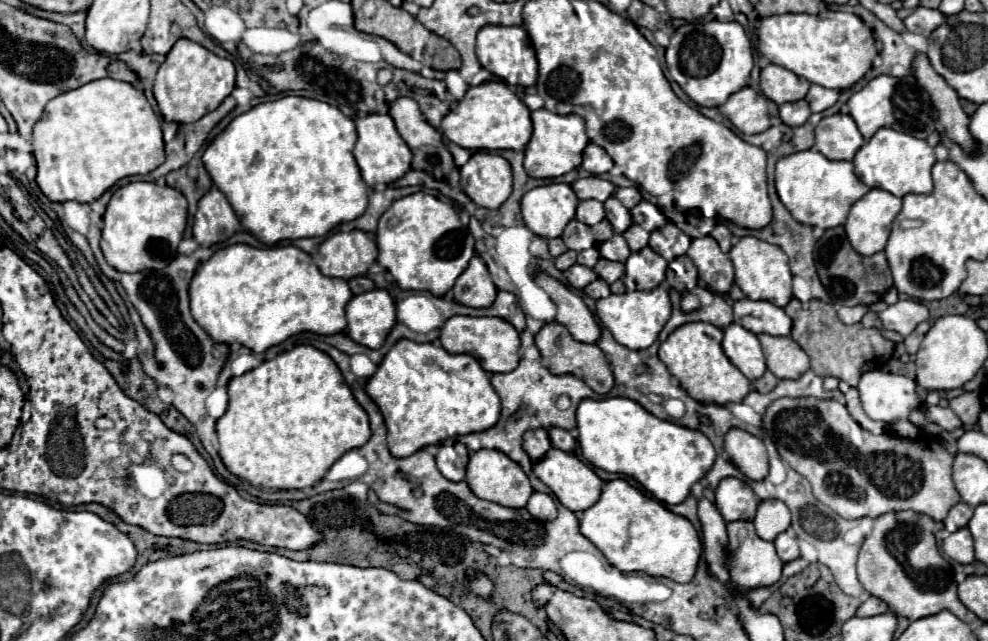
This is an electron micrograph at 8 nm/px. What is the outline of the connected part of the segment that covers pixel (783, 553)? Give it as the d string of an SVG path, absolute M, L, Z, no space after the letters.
M784 531L780 533L776 539L774 539L774 545L776 545L776 551L778 551L778 557L788 563L788 561L794 561L800 557L800 547L798 547L798 537L790 531Z

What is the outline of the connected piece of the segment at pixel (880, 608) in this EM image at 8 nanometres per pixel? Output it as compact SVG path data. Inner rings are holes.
M868 597L856 611L858 617L872 617L872 615L880 615L880 613L886 613L888 611L888 605L884 601L880 601L878 597Z

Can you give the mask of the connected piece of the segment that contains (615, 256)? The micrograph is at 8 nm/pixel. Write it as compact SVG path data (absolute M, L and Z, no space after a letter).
M614 235L612 239L600 243L598 245L598 251L600 251L600 255L604 259L608 259L608 261L620 261L620 263L624 263L628 259L628 255L632 253L628 249L628 243L624 241L622 235Z

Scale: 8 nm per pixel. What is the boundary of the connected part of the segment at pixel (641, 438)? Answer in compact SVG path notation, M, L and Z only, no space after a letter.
M610 397L610 399L582 399L576 409L576 427L578 427L578 443L582 455L594 465L610 473L620 473L632 477L640 487L644 487L654 499L676 505L690 495L690 487L706 475L716 459L716 451L708 437L700 431L692 431L680 427L672 421L662 421L648 413L640 403L626 399L626 397Z

